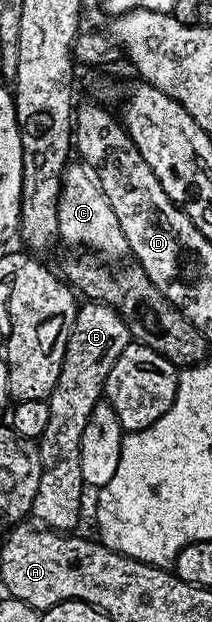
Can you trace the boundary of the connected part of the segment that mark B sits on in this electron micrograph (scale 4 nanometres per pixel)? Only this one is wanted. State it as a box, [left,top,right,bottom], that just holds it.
[32,300,131,532]

